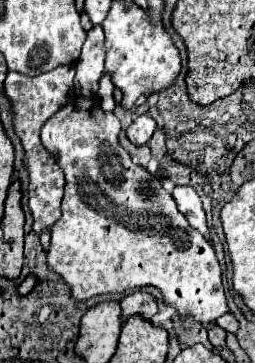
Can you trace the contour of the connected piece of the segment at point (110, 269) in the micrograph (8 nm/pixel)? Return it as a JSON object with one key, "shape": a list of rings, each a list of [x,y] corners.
{"shape":[[[81,96],[73,98],[67,108],[61,108],[43,124],[41,142],[57,158],[67,180],[61,204],[63,214],[59,224],[51,230],[47,266],[63,278],[75,300],[153,286],[161,290],[163,302],[177,310],[183,320],[183,328],[191,328],[195,324],[207,326],[221,314],[229,312],[223,296],[221,266],[215,258],[213,246],[203,238],[203,234],[187,224],[173,196],[161,188],[159,178],[151,176],[139,164],[133,164],[131,156],[117,142],[119,128],[115,114],[103,112],[97,98],[87,100]]]}

